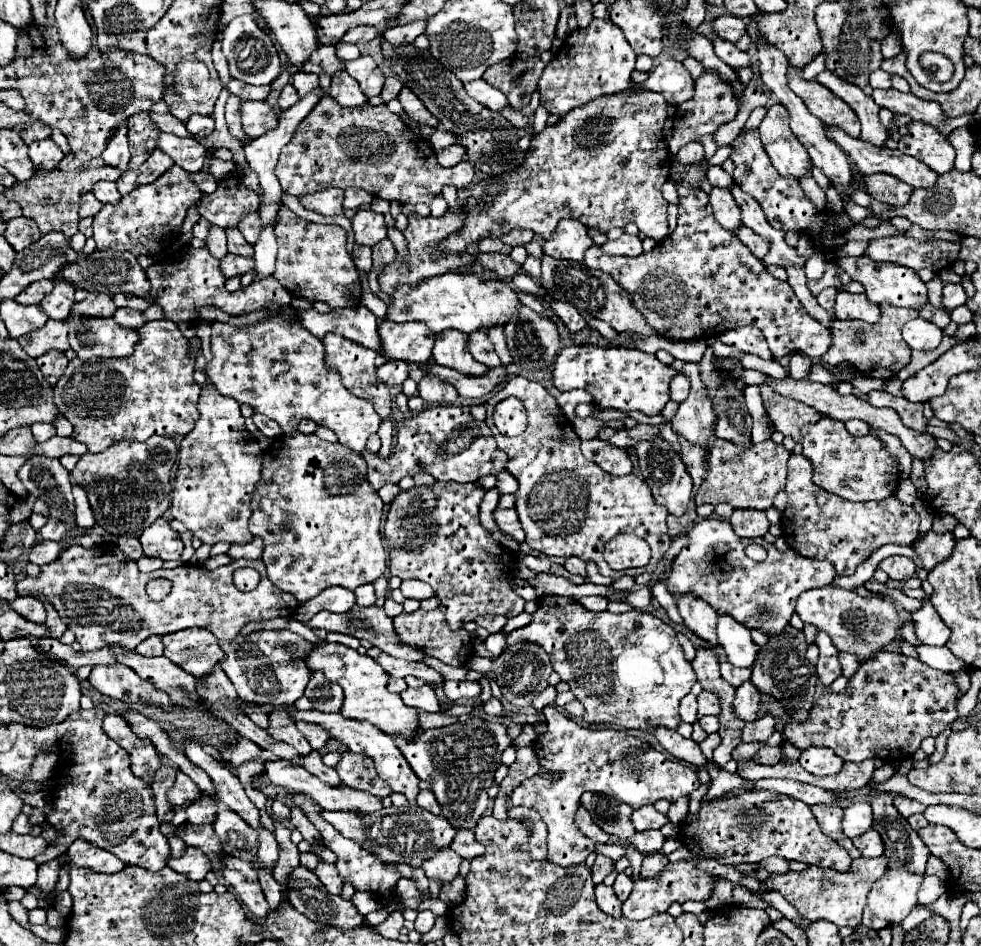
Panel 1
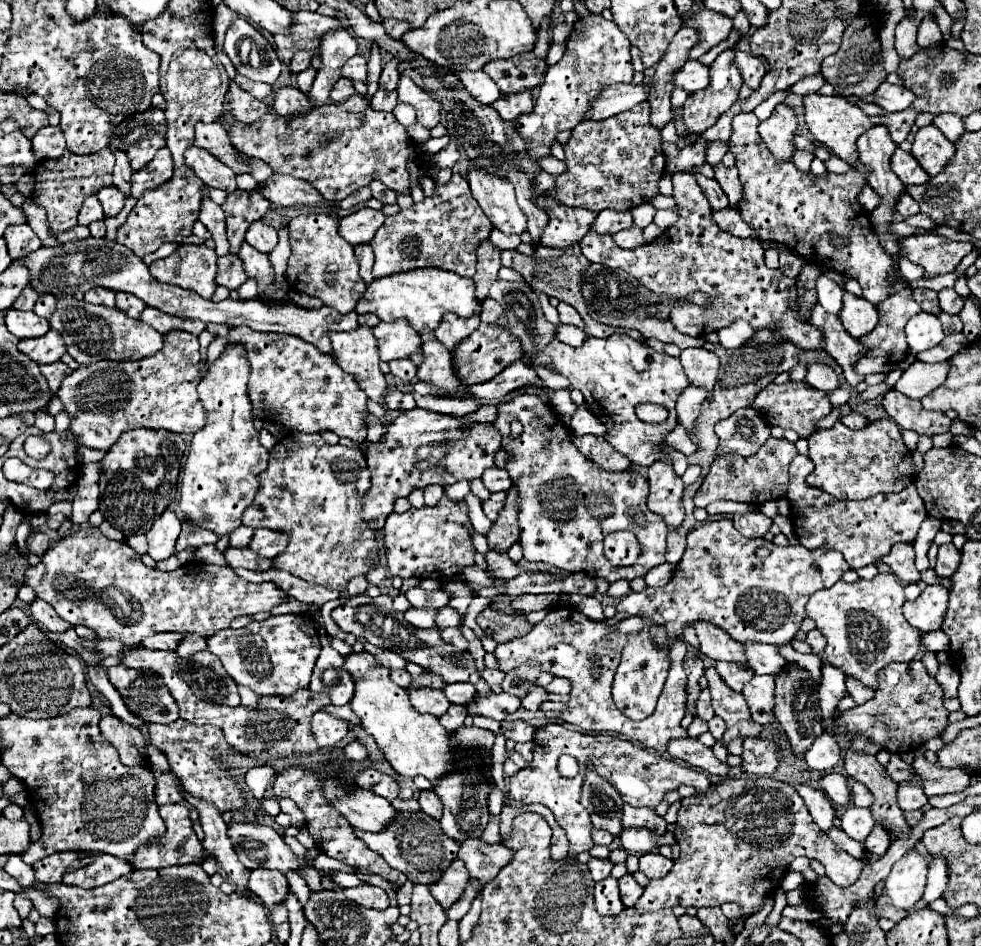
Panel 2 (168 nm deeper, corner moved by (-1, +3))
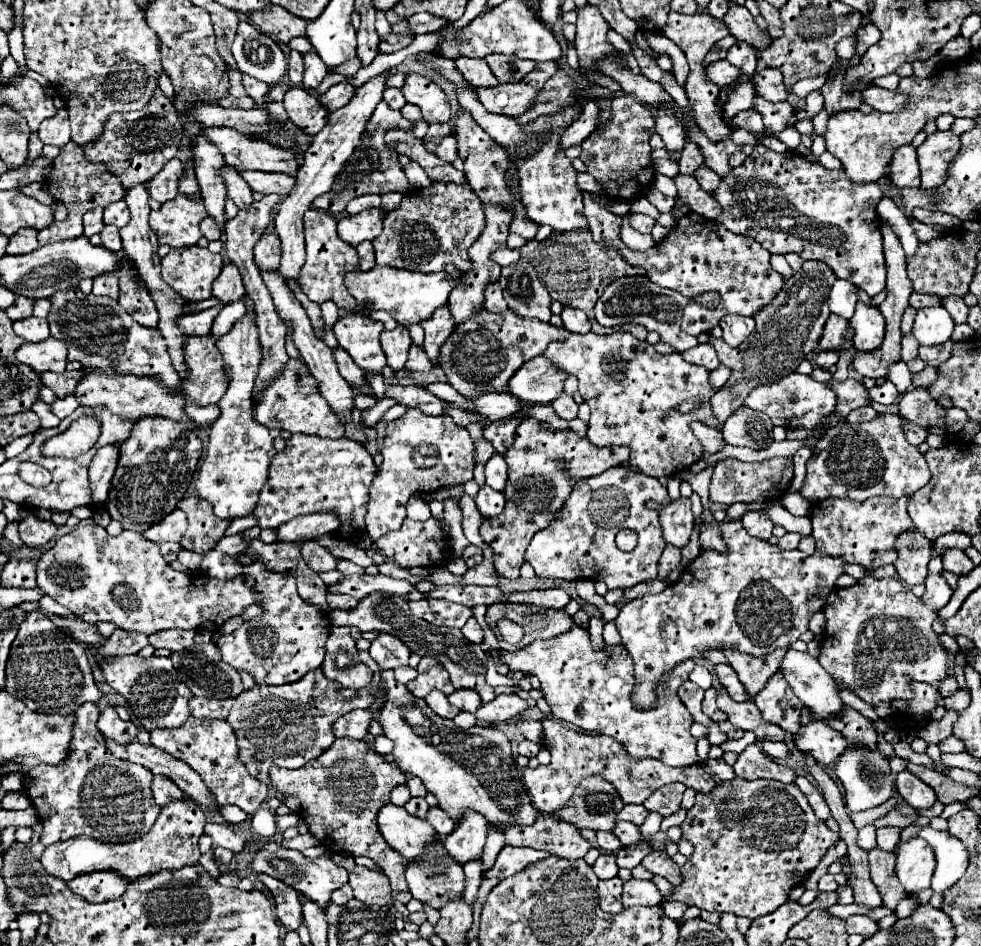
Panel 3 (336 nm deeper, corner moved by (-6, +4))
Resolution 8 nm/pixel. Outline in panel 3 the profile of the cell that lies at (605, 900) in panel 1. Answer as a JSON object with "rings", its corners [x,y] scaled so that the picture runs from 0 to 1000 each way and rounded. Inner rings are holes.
{"rings":[[[625,927],[625,929],[619,929],[619,931],[611,931],[611,957],[615,963],[619,965],[633,965],[635,963],[635,957],[633,957],[633,938],[635,938],[635,931],[631,927]]]}

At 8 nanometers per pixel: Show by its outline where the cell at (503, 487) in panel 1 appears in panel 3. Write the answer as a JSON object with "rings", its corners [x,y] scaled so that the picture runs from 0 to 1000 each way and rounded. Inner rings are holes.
{"rings":[[[503,479],[503,483],[498,483],[498,487],[494,489],[494,504],[496,504],[496,513],[501,513],[507,519],[513,519],[517,513],[517,494],[515,487],[509,479]]]}

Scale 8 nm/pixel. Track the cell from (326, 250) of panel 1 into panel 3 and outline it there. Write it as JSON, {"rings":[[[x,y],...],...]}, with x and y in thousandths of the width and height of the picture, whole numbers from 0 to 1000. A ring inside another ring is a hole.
{"rings":[[[315,221],[311,225],[311,259],[313,259],[313,274],[305,289],[305,301],[307,301],[309,310],[321,320],[339,318],[346,327],[360,329],[362,316],[350,297],[352,297],[354,289],[366,286],[366,272],[364,272],[362,261],[352,257],[344,248],[344,234],[333,223]]]}

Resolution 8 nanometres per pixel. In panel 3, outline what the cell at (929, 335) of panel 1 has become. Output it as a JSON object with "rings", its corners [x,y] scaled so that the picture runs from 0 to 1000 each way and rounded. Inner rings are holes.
{"rings":[[[955,322],[955,325],[945,325],[935,329],[931,354],[937,360],[937,365],[957,365],[967,360],[971,346],[973,341],[965,331],[965,327]]]}

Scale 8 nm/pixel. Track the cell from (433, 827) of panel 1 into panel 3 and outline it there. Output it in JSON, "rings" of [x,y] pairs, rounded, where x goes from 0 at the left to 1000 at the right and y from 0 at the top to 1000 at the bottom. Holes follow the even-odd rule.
{"rings":[[[450,887],[441,889],[427,908],[413,912],[413,927],[417,933],[419,946],[427,952],[437,955],[443,961],[448,961],[448,955],[454,955],[456,950],[468,950],[472,944],[472,933],[474,933],[472,916],[468,912],[464,912],[464,908],[460,908],[460,904],[456,904],[456,897],[452,895]]]}

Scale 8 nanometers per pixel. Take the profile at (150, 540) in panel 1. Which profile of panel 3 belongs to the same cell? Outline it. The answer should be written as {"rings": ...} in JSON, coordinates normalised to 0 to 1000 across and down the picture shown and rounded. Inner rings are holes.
{"rings":[[[185,538],[174,540],[166,551],[158,553],[158,557],[150,559],[146,566],[156,574],[170,574],[170,572],[185,572],[191,559],[191,547]]]}

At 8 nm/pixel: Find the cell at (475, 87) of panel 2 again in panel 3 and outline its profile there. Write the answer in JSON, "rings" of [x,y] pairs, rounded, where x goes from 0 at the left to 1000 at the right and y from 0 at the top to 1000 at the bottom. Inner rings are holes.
{"rings":[[[466,62],[464,71],[468,71],[474,84],[486,94],[498,94],[509,90],[509,86],[505,84],[505,79],[501,77],[501,73],[492,62]]]}

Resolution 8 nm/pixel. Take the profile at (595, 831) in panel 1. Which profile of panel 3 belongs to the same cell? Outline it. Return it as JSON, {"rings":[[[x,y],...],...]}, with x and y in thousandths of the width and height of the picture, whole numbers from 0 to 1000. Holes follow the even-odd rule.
{"rings":[[[609,878],[609,891],[613,895],[613,900],[617,902],[627,902],[633,897],[633,889],[629,887],[627,881],[617,881],[617,878]]]}

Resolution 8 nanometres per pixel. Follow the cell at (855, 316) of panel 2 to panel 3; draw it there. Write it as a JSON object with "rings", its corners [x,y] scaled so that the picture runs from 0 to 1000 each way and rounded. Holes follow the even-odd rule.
{"rings":[[[874,320],[872,333],[865,337],[865,344],[870,346],[870,363],[876,371],[890,371],[900,360],[902,350],[902,337],[898,329],[890,322]]]}

